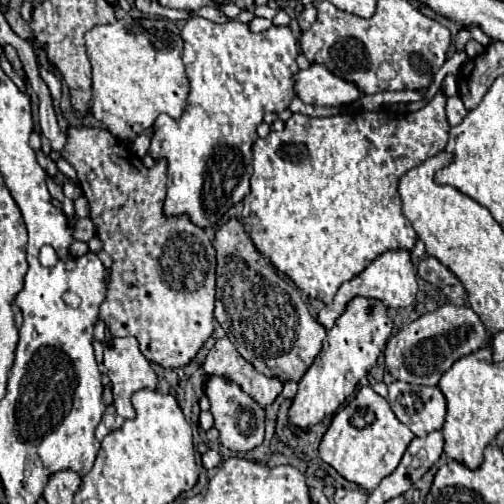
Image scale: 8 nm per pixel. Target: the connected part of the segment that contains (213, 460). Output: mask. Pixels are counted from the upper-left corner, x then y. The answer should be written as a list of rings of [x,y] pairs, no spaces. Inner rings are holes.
[[[207,449],[207,453],[203,453],[203,467],[205,467],[207,471],[215,469],[219,463],[221,463],[221,455],[219,455],[219,451],[215,451],[215,449]]]

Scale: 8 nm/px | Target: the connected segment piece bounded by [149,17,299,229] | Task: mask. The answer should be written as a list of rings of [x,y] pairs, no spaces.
[[[201,17],[189,19],[181,29],[181,37],[185,41],[183,63],[191,81],[191,93],[179,119],[171,119],[169,115],[159,115],[155,119],[149,155],[167,161],[167,197],[163,213],[169,217],[187,215],[197,227],[209,229],[217,227],[221,217],[249,195],[249,179],[253,175],[251,147],[253,141],[257,141],[257,127],[265,113],[285,111],[295,97],[293,75],[299,71],[296,63],[299,45],[289,27],[271,27],[261,33],[251,33],[245,23],[229,21],[219,25]]]

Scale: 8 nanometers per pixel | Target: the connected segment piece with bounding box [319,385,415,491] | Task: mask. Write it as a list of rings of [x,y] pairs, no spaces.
[[[365,385],[357,391],[355,399],[347,403],[347,407],[335,413],[329,429],[321,439],[319,457],[347,481],[373,491],[383,477],[395,471],[413,437],[415,435],[411,433],[411,429],[397,421],[389,403],[369,385]]]

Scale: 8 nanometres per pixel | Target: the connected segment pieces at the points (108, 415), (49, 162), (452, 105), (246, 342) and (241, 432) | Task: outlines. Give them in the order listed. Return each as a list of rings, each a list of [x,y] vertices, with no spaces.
[[[109,405],[107,409],[105,409],[105,413],[103,413],[103,419],[101,419],[101,423],[99,423],[99,427],[97,427],[97,431],[95,431],[95,437],[97,439],[103,439],[109,431],[115,431],[115,429],[119,429],[121,425],[123,425],[123,417],[119,417],[117,413],[115,413],[115,407],[113,405]]]
[[[41,150],[36,152],[36,158],[39,165],[51,177],[55,177],[58,173],[57,165],[50,157],[46,156]]]
[[[449,97],[447,99],[447,119],[449,119],[449,125],[459,125],[465,115],[467,115],[467,109],[465,109],[463,101],[459,97]]]
[[[237,219],[227,221],[215,233],[213,247],[217,251],[217,303],[215,303],[215,319],[229,335],[229,341],[235,349],[263,375],[277,377],[281,383],[285,381],[299,381],[305,371],[311,367],[313,359],[319,355],[325,339],[325,327],[319,325],[307,305],[299,297],[299,289],[281,279],[279,273],[271,267],[269,259],[265,259],[245,233],[243,225]]]
[[[211,375],[205,381],[205,395],[211,403],[211,415],[215,419],[215,427],[221,433],[219,441],[223,447],[245,453],[263,443],[265,411],[257,405],[257,401],[253,401],[253,397],[243,393],[243,389],[235,381],[229,381],[227,377],[221,375]]]

